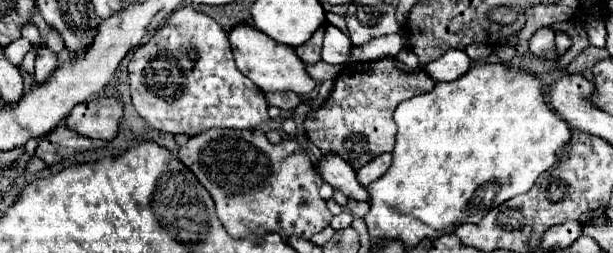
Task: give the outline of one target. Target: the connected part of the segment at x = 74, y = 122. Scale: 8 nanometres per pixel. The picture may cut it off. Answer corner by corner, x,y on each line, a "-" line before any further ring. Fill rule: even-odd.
101,96
91,102
77,104
65,118
65,126
87,136
113,140
123,118
123,102
115,96

